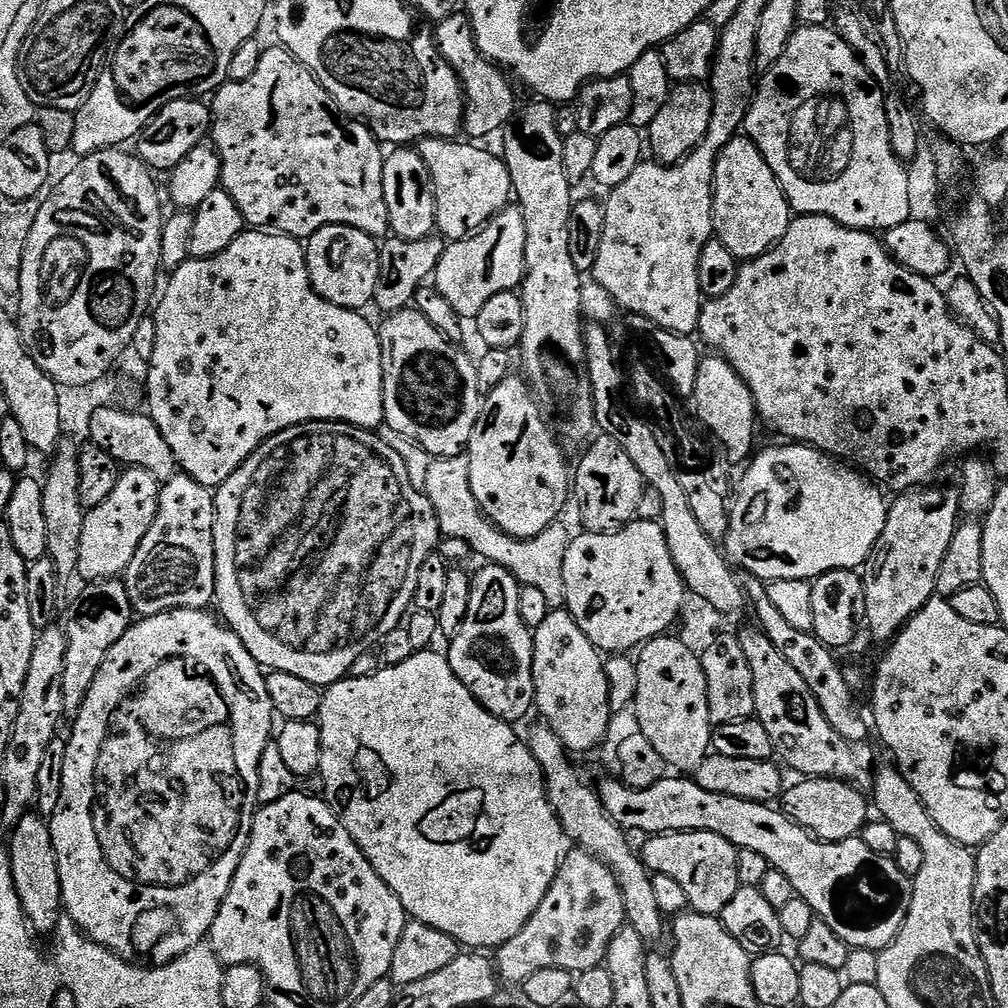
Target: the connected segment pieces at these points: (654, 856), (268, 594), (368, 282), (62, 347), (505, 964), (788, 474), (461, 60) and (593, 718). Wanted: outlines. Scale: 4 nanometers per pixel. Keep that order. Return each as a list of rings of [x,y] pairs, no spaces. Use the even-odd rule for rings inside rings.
[[[661,832],[647,837],[642,859],[648,871],[674,878],[686,893],[688,907],[703,916],[719,917],[741,888],[738,878],[738,849],[713,832]]]
[[[333,420],[290,426],[260,443],[258,450],[254,450],[254,454],[250,454],[250,458],[240,464],[239,470],[230,474],[230,478],[226,478],[226,482],[214,492],[215,603],[220,604],[219,615],[223,623],[231,628],[242,646],[250,650],[261,669],[294,674],[294,678],[302,678],[321,690],[327,690],[331,684],[345,679],[358,658],[371,653],[387,634],[405,623],[413,607],[414,590],[418,587],[418,570],[422,570],[422,562],[426,562],[426,558],[430,558],[439,549],[436,547],[442,544],[434,506],[430,506],[428,497],[418,487],[417,481],[416,484],[412,481],[408,464],[400,457],[399,450],[391,448],[382,437],[376,435],[380,434],[367,428],[355,428],[352,424],[339,424]]]
[[[327,224],[322,230],[307,237],[306,255],[308,257],[308,273],[314,290],[322,298],[326,298],[334,306],[342,306],[353,310],[364,310],[367,304],[371,305],[376,298],[378,286],[378,258],[380,250],[377,241],[362,230],[351,228],[345,224]]]
[[[107,148],[83,157],[77,168],[70,169],[61,178],[60,185],[56,189],[53,187],[43,197],[38,210],[38,218],[34,218],[34,230],[30,230],[30,242],[26,242],[26,254],[22,258],[22,290],[18,301],[20,333],[34,362],[38,362],[40,369],[50,379],[55,380],[57,385],[63,387],[87,387],[92,383],[103,381],[108,376],[107,372],[112,367],[114,369],[117,367],[123,352],[132,347],[134,330],[138,330],[138,322],[142,322],[142,318],[149,315],[154,304],[154,297],[158,292],[156,275],[162,272],[160,251],[162,250],[162,230],[166,212],[160,209],[160,192],[156,189],[155,178],[157,179],[157,177],[154,175],[153,169],[149,168],[139,155],[133,154],[131,151],[129,151],[130,153],[124,151],[128,150]]]
[[[583,850],[572,851],[565,855],[546,898],[542,898],[542,906],[534,910],[530,922],[526,922],[526,926],[522,926],[522,930],[518,930],[518,934],[514,934],[514,938],[510,938],[510,942],[503,944],[495,953],[494,963],[501,981],[509,980],[516,986],[522,986],[526,978],[530,978],[530,974],[543,968],[557,968],[579,974],[591,968],[601,967],[614,934],[618,934],[618,930],[625,927],[622,890],[614,873],[597,856]]]
[[[795,442],[783,446],[785,448],[768,448],[765,452],[758,452],[743,469],[744,477],[740,480],[736,501],[732,500],[730,504],[728,534],[722,541],[727,559],[737,569],[754,574],[765,582],[815,581],[816,577],[836,572],[839,568],[863,569],[886,526],[890,504],[887,499],[884,501],[885,493],[855,467],[816,448]]]
[[[458,10],[450,18],[439,21],[434,31],[436,49],[440,51],[440,57],[455,70],[456,77],[464,88],[463,131],[469,132],[473,136],[469,136],[473,141],[480,142],[483,141],[480,140],[483,136],[492,136],[496,131],[499,133],[507,129],[512,122],[512,117],[518,111],[516,96],[512,93],[513,81],[497,65],[480,53],[478,42],[474,38],[472,23],[468,21],[467,15]]]
[[[554,610],[534,630],[532,637],[534,658],[535,711],[564,743],[569,753],[592,752],[608,739],[608,727],[613,715],[610,690],[600,649],[596,648],[567,610]]]

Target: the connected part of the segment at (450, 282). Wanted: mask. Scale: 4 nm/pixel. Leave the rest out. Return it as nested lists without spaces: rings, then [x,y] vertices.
[[[509,206],[503,208],[487,228],[481,228],[465,240],[453,240],[445,247],[434,273],[434,287],[461,318],[475,318],[494,294],[511,292],[523,285],[525,258],[524,215],[519,207]]]

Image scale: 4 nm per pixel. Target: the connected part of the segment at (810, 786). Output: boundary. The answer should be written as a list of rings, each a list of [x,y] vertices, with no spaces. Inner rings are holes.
[[[800,778],[797,784],[785,787],[782,793],[782,811],[784,815],[807,828],[817,840],[831,842],[834,840],[851,840],[859,837],[864,831],[864,825],[869,823],[868,808],[870,812],[870,804],[866,799],[865,793],[857,788],[855,784],[848,783],[847,780],[831,780],[830,778]]]

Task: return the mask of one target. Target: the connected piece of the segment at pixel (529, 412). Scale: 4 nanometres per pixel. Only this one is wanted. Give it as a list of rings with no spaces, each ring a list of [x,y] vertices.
[[[509,374],[498,386],[494,386],[494,390],[483,397],[480,417],[466,449],[470,490],[474,490],[474,498],[485,516],[506,534],[519,540],[534,538],[542,534],[546,526],[557,523],[559,512],[570,504],[570,464],[568,468],[563,450],[561,441],[546,423],[531,388],[519,375]]]

